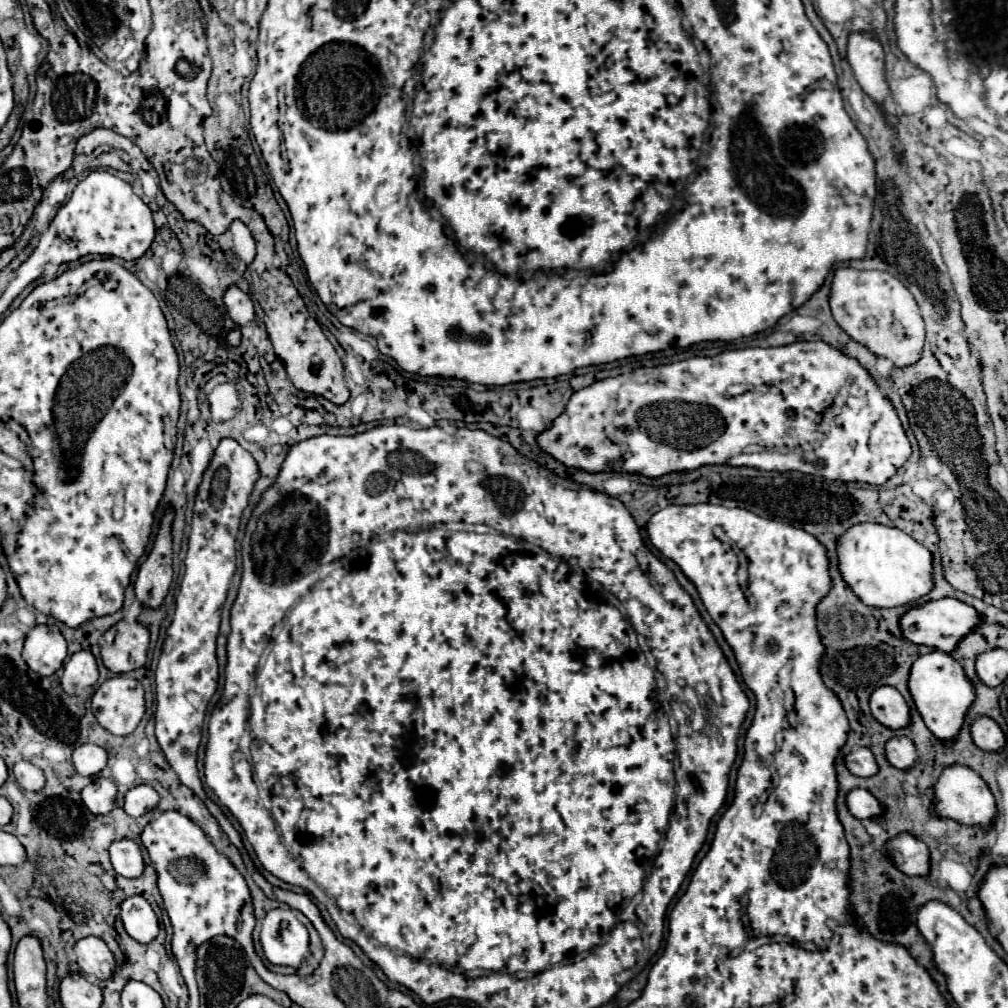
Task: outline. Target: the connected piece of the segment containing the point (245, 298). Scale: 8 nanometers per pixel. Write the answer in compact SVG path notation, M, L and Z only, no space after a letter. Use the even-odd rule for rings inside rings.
M229 287L225 297L225 307L229 309L229 315L231 319L237 323L237 325L247 325L253 321L255 317L255 311L253 311L253 301L249 295L245 295L241 289L237 287Z

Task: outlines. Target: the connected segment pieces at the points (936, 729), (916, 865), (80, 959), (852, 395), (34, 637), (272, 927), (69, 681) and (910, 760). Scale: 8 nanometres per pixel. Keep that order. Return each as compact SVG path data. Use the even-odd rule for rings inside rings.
M931 651L927 655L921 655L911 667L909 691L929 731L935 737L939 737L939 741L947 741L947 743L955 741L955 737L959 735L959 729L963 727L967 711L975 701L975 687L965 675L961 663L957 663L951 655L943 651Z
M901 833L897 837L893 837L887 843L889 855L893 857L895 865L899 871L903 871L909 877L925 877L929 875L931 869L931 857L929 857L929 847L909 835L909 833Z
M85 937L75 945L77 965L95 979L111 979L115 971L115 957L99 937Z
M798 341L783 345L783 347L769 347L769 349L733 349L733 351L723 351L715 357L693 357L693 359L685 359L685 361L679 361L673 365L661 365L661 367L651 367L651 369L643 367L643 369L635 369L635 371L619 375L619 377L609 377L609 379L597 381L597 383L583 387L577 393L573 393L571 401L567 403L567 409L553 421L553 425L549 429L545 429L543 433L537 435L537 443L545 453L555 457L559 463L567 465L569 469L581 469L587 473L603 473L603 471L637 473L637 475L645 475L649 479L659 479L659 477L673 473L673 471L693 471L693 469L699 469L703 465L731 465L731 467L753 467L759 471L801 471L801 473L821 475L825 479L883 485L911 457L911 445L909 445L905 429L897 417L897 411L891 405L891 401L879 391L879 387L873 381L873 377L869 375L869 371L865 367L861 367L861 363L857 359L847 357L845 353L841 353L839 349L835 349L823 341ZM849 381L851 381L851 385L847 391L847 401L845 401L841 413L831 419L827 431L821 429L819 421L807 419L803 415L805 409L813 409L819 415L823 415L823 411L829 405L833 405L833 397ZM739 383L749 385L751 389L745 391L743 395L725 395L731 385L739 385Z
M35 625L23 645L23 661L39 675L53 675L67 657L67 643L57 625Z
M273 909L263 921L261 945L269 963L299 967L309 949L309 933L291 909Z
M77 651L63 667L61 687L67 695L81 695L99 679L97 661L91 651Z
M893 737L887 743L885 751L887 751L889 763L897 769L911 769L911 765L915 765L917 761L917 749L913 741L907 737Z

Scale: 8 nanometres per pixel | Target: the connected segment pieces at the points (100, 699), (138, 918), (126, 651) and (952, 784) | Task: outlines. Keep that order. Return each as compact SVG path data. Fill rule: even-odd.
M127 675L117 677L107 679L95 691L93 715L109 733L129 735L145 715L143 685Z
M133 895L121 903L121 919L125 931L139 943L151 943L159 935L157 915L141 895Z
M119 621L105 633L101 659L113 673L129 673L147 661L149 629L141 623Z
M951 765L943 769L943 773L939 775L939 781L935 785L935 811L941 817L949 817L957 823L971 827L977 825L985 831L989 831L997 819L997 805L989 785L973 769L965 765Z

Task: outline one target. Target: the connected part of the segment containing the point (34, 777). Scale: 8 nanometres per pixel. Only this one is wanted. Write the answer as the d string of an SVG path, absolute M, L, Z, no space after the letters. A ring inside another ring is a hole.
M19 761L13 767L13 773L15 773L17 783L25 791L41 791L45 787L45 775L43 775L43 771L39 767L35 767L33 763L29 763L29 761Z

